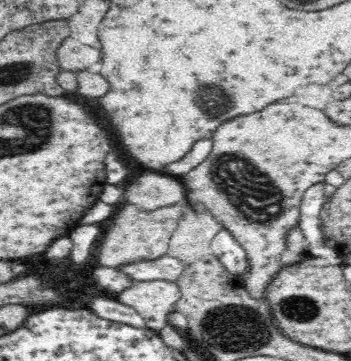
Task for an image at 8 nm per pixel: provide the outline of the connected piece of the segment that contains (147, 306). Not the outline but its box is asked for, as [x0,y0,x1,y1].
[116,280,180,330]

